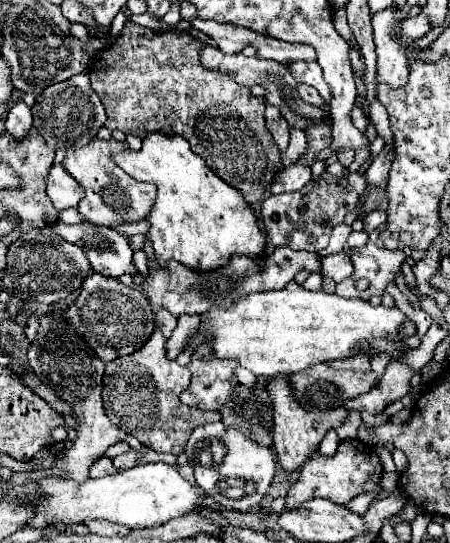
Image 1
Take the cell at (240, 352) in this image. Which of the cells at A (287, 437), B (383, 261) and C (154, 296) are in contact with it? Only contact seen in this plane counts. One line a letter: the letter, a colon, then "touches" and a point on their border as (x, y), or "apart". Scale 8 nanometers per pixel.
A: touches (275, 377)
B: touches (350, 297)
C: touches (245, 297)

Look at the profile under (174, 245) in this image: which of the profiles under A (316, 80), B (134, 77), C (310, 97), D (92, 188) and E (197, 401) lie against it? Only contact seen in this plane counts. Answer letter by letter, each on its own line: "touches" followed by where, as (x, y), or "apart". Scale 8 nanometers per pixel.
A: apart
B: touches (203, 160)
C: apart
D: touches (136, 178)
E: apart

